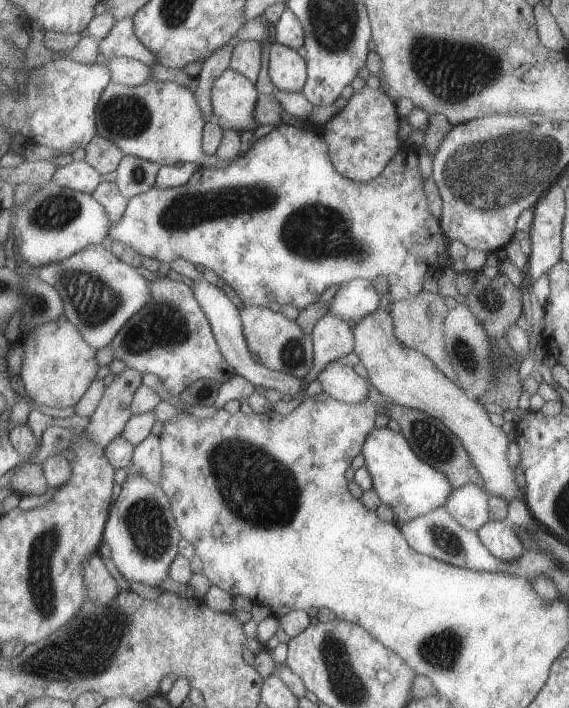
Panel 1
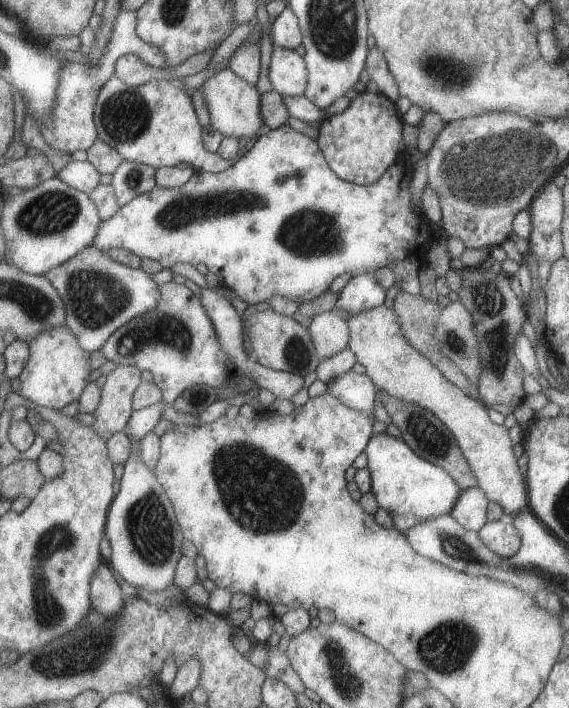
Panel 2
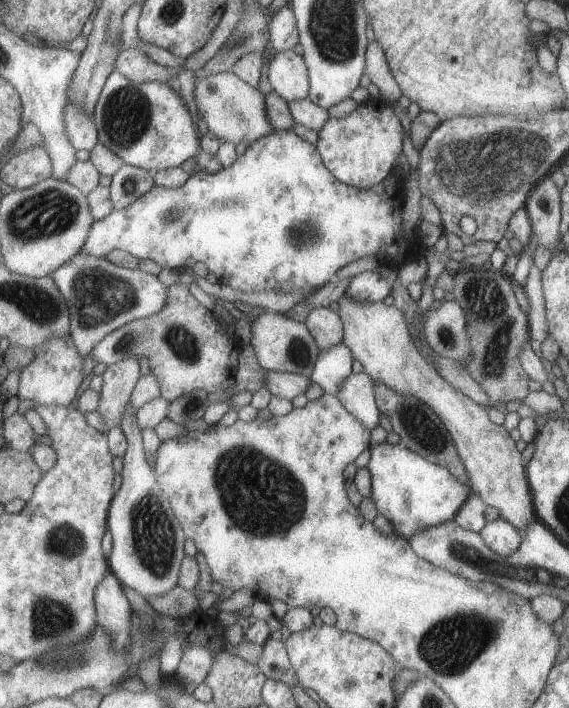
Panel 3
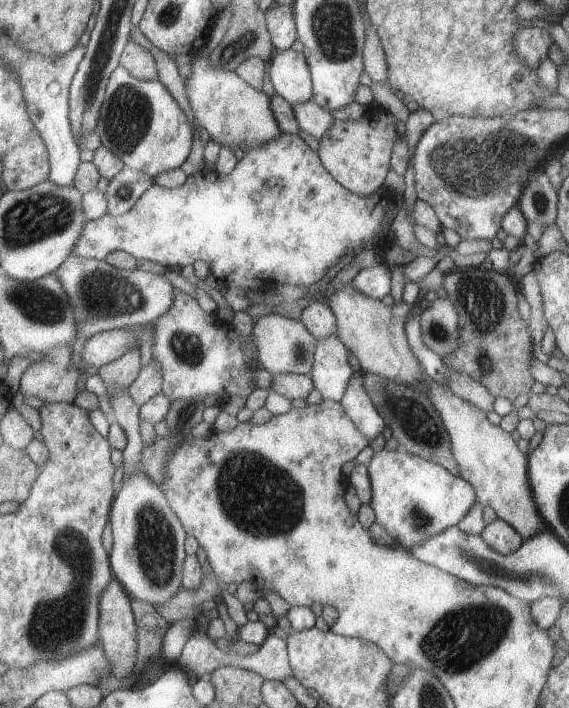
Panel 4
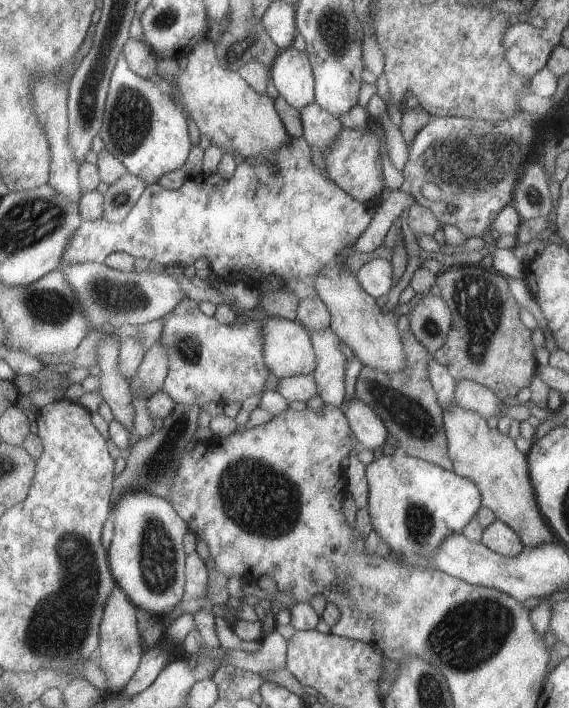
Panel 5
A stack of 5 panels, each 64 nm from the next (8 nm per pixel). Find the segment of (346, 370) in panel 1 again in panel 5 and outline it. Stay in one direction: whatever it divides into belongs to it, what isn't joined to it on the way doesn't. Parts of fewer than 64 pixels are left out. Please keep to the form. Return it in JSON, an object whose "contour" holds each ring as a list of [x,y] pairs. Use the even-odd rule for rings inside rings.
{"contour":[[[354,398],[350,402],[344,402],[340,410],[346,416],[350,430],[363,449],[375,451],[385,446],[389,437],[388,430],[371,407]]]}

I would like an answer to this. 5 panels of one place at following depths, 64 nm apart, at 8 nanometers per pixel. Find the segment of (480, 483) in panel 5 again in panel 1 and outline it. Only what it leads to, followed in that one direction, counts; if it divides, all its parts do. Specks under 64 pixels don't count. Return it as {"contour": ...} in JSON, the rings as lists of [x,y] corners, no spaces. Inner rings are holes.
{"contour":[[[377,308],[354,326],[353,351],[360,356],[370,382],[393,404],[425,412],[443,422],[464,444],[489,495],[498,494],[507,503],[514,498],[524,498],[516,484],[514,468],[506,458],[510,444],[506,432],[490,421],[489,414],[480,401],[470,398],[457,383],[446,378],[425,354],[404,346],[396,338],[393,326],[392,315],[384,308]]]}

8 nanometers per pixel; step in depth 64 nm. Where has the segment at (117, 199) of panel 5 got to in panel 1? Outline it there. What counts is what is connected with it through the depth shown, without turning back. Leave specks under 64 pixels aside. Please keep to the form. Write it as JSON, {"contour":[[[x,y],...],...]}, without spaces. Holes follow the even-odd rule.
{"contour":[[[123,155],[116,169],[115,180],[120,194],[129,201],[132,197],[150,190],[154,187],[159,170],[160,166],[149,160]]]}

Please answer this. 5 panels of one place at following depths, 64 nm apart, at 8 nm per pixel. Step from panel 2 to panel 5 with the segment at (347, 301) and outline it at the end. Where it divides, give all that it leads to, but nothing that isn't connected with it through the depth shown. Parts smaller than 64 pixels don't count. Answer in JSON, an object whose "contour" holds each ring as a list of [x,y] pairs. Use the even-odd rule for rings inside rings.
{"contour":[[[382,258],[366,262],[357,271],[356,277],[361,288],[374,299],[388,295],[395,284],[393,265]]]}

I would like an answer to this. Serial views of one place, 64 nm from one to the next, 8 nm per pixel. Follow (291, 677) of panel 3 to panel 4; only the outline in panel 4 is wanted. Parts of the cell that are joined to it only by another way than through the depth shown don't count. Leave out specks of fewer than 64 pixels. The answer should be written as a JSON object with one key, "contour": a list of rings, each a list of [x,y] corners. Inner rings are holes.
{"contour":[[[196,632],[186,640],[184,649],[180,659],[176,664],[186,673],[195,674],[198,679],[204,674],[210,675],[214,670],[225,665],[239,667],[240,669],[250,670],[260,674],[265,680],[284,681],[286,678],[293,677],[292,668],[289,664],[289,652],[287,651],[288,642],[278,638],[276,634],[270,632],[267,640],[261,645],[260,650],[256,654],[242,656],[238,652],[224,652],[216,646],[206,634]]]}

